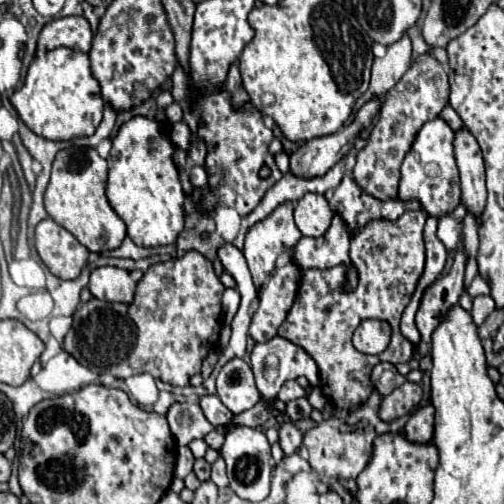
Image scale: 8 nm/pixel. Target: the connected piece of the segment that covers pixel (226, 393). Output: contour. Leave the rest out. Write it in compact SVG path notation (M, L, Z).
M242 358L226 362L216 378L216 394L232 414L252 408L260 400L260 392L256 390L250 364Z

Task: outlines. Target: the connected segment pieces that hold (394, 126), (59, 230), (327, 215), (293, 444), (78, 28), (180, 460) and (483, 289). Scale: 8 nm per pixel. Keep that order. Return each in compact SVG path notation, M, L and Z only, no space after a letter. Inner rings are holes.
M422 54L418 56L400 82L388 90L384 96L380 118L372 128L366 146L356 156L354 166L354 180L374 198L392 200L398 198L398 180L400 180L400 164L410 150L418 130L432 118L436 118L442 108L448 104L448 74L444 66L432 56Z
M46 218L36 226L34 246L50 272L64 280L78 278L90 254L66 228L58 226L52 218Z
M308 192L294 204L294 220L304 236L318 238L330 228L332 210L322 194Z
M284 422L280 428L278 428L278 434L280 434L280 446L284 450L284 454L292 454L300 448L302 444L302 432L292 424L292 422Z
M66 16L48 22L38 38L38 50L54 50L66 46L70 50L88 52L92 46L92 30L86 18Z
M180 446L178 448L178 456L176 456L176 466L174 466L174 476L176 478L184 478L186 474L192 472L194 466L194 454L190 452L188 446Z
M478 274L478 276L476 276L476 280L470 284L468 292L470 292L470 296L478 296L478 294L490 294L490 282Z

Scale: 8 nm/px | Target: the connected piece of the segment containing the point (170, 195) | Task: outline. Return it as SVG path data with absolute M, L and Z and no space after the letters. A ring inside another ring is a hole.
M132 116L112 138L112 150L106 158L106 198L114 212L126 222L128 236L138 246L174 244L184 230L184 192L174 150L176 146L170 140L166 124L148 116Z

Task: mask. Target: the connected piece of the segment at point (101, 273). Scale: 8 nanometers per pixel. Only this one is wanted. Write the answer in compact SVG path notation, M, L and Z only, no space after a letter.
M104 266L92 270L88 288L98 300L130 304L134 300L136 282L130 278L126 270L116 266Z

